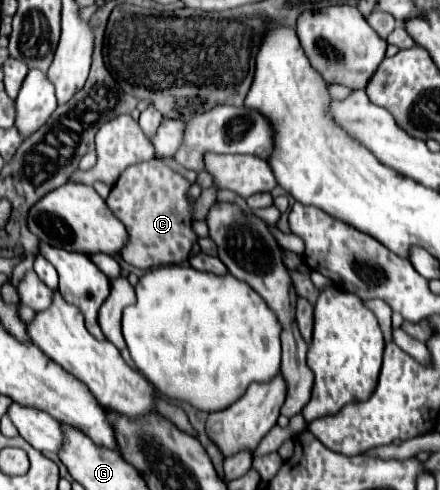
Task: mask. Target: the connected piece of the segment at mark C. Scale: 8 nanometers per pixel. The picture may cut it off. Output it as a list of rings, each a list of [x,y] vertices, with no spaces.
[[[155,156],[152,160],[128,166],[120,178],[116,180],[110,196],[106,198],[108,208],[114,212],[118,220],[122,220],[128,242],[122,248],[124,262],[148,270],[164,264],[180,264],[188,260],[190,250],[196,242],[196,234],[192,232],[192,202],[186,192],[190,182],[172,172]]]

